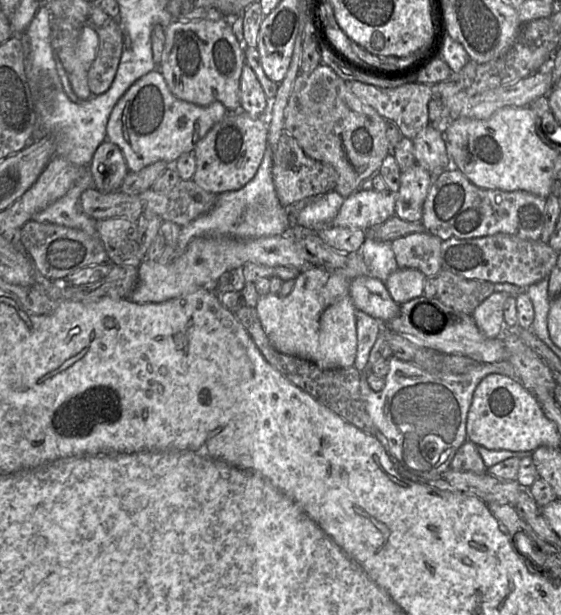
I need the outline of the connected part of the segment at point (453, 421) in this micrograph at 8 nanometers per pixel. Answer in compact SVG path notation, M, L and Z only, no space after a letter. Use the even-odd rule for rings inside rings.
M389 358L388 374L382 390L373 391L366 378L371 368L361 372L360 395L377 433L405 475L419 481L433 479L450 468L457 450L468 440L466 424L474 391L489 374L498 373L518 379L507 360L478 363L463 374L431 374L411 361Z

